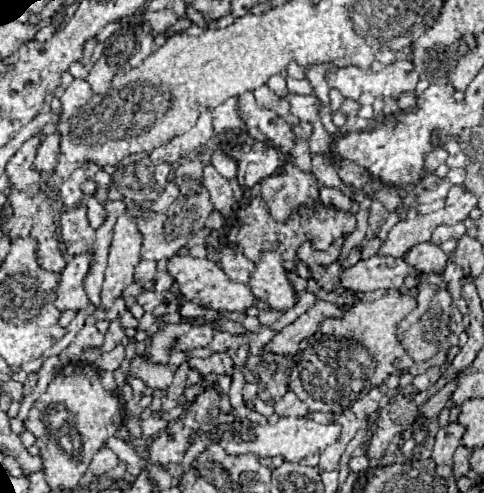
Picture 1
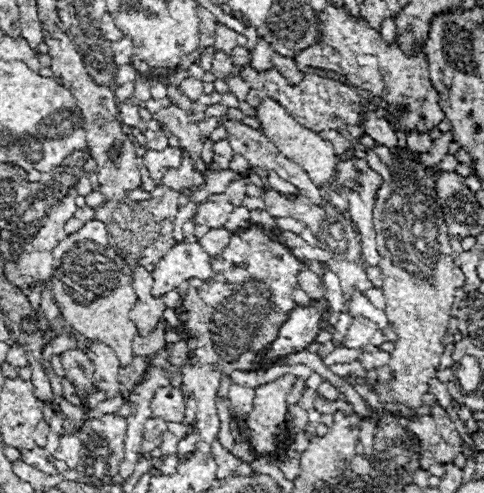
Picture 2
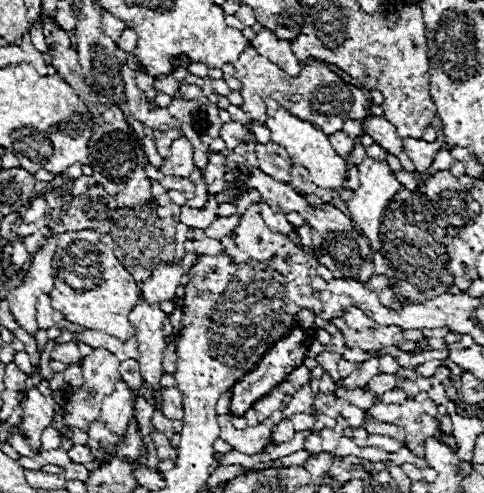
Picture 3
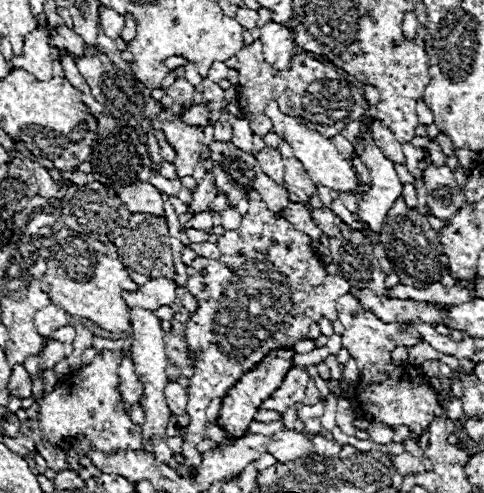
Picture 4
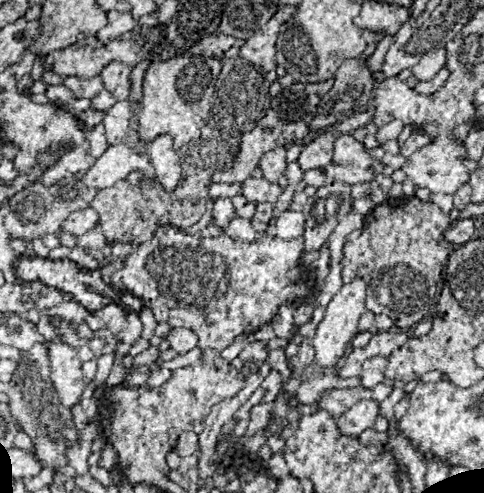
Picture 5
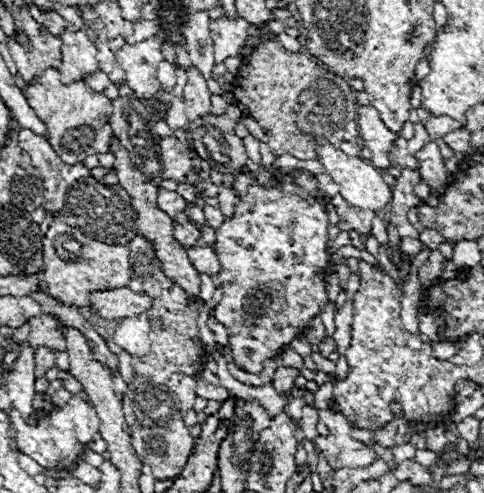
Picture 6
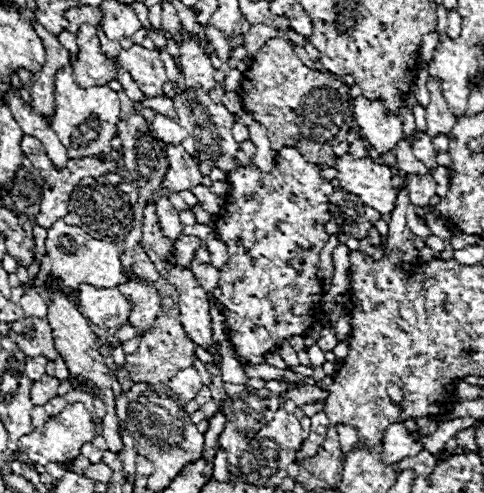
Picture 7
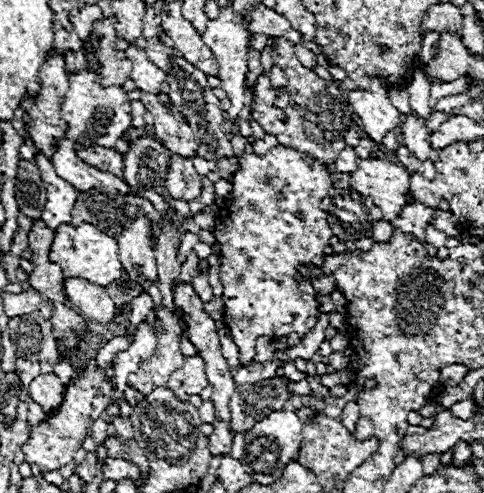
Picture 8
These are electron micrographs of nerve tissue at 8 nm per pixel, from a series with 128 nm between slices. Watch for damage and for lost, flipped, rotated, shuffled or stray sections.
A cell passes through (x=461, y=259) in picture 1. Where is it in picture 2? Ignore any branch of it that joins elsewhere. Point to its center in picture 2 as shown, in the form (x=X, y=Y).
(x=152, y=435)

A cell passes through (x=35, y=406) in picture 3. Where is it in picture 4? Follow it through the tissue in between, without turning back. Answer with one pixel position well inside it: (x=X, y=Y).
(x=89, y=404)

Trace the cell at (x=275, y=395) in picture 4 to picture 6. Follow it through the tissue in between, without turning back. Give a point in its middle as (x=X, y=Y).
(x=284, y=378)

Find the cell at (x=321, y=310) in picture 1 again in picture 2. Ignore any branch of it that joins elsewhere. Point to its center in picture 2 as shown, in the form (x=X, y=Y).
(x=146, y=314)

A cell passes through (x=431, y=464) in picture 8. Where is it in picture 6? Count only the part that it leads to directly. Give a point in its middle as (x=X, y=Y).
(x=409, y=470)

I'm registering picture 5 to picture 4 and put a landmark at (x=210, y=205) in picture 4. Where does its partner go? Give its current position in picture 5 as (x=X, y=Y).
(x=274, y=205)

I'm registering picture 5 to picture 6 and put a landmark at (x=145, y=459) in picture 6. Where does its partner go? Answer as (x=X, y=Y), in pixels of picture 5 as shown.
(x=12, y=206)

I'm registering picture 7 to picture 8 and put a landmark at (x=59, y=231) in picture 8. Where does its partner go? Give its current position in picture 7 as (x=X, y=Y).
(x=59, y=231)

